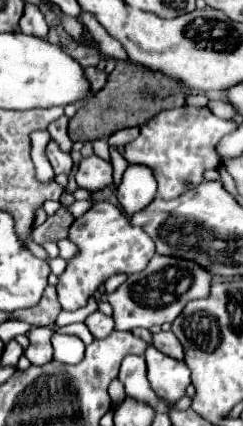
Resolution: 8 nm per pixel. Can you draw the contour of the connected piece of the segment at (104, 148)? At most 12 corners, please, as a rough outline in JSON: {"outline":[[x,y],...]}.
{"outline":[[108,137],[92,142],[94,153],[111,161]]}

